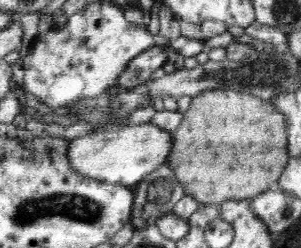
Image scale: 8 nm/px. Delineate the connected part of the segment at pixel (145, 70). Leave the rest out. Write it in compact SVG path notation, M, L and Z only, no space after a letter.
M156 45L149 48L129 63L127 71L119 77L119 87L134 88L146 82L155 69L163 67L168 61L166 49Z

